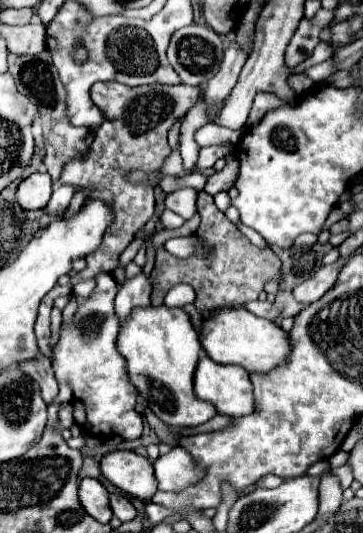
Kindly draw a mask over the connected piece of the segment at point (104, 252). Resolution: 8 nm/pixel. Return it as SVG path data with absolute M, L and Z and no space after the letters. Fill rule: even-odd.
M115 80L97 82L91 88L91 98L101 108L105 120L99 126L99 130L95 132L95 140L93 140L89 152L83 158L71 160L63 166L59 182L71 184L75 188L75 192L87 188L89 190L87 200L97 198L97 200L107 202L111 206L113 220L103 234L101 246L95 252L85 256L87 268L77 272L69 280L67 286L55 286L41 300L39 316L37 316L37 322L35 322L35 336L37 336L39 348L47 356L51 354L51 348L49 348L49 314L51 314L55 298L69 296L77 282L87 280L87 278L95 278L95 274L99 270L113 272L119 264L119 254L129 246L129 242L135 238L135 234L151 220L153 206L155 206L155 198L153 198L155 184L153 182L131 184L125 176L131 170L143 170L143 172L149 172L149 174L155 174L155 172L161 170L163 160L171 154L171 148L167 144L167 134L173 128L173 124L179 118L183 118L187 114L187 110L197 102L199 90L201 90L199 86L187 86L187 84L175 84L175 86L151 84L151 86L131 88L131 86L119 84Z

